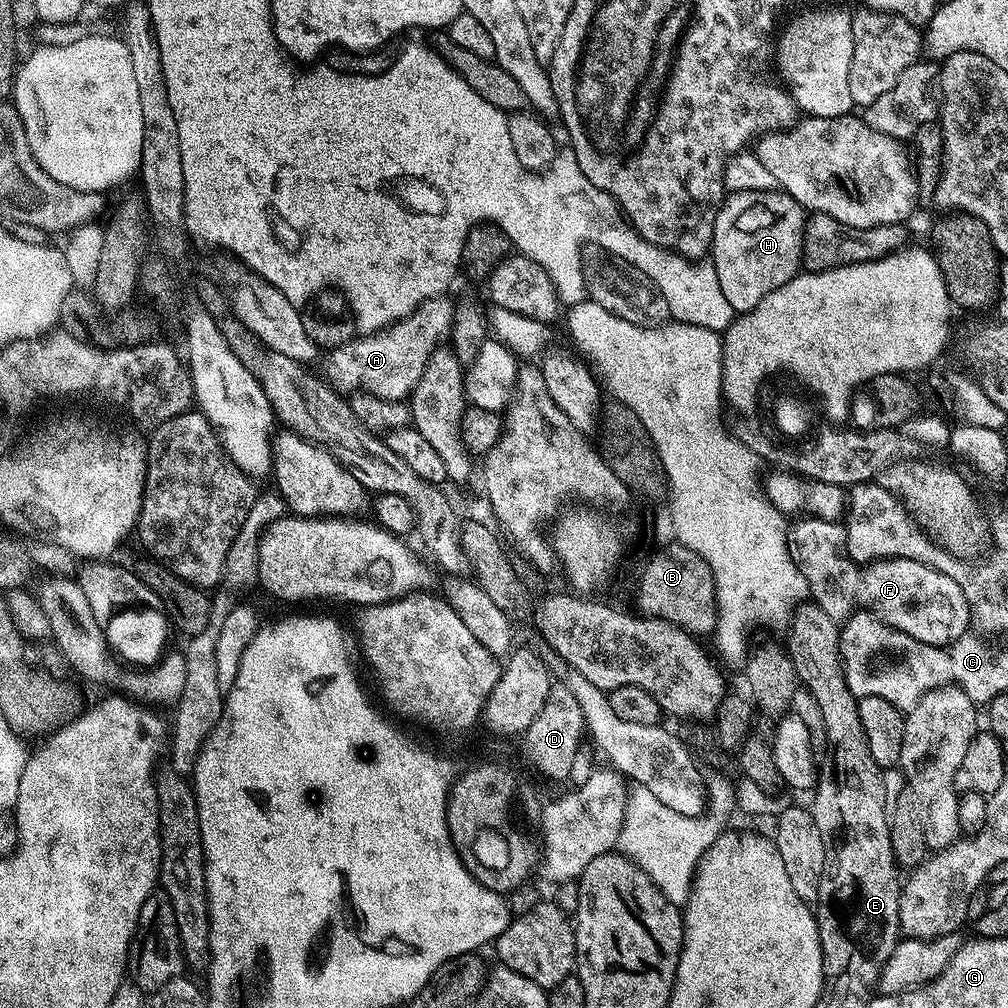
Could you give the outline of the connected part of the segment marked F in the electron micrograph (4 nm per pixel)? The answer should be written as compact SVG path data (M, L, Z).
M800 518L795 522L797 524L793 523L788 530L788 557L796 563L802 578L806 578L811 603L826 610L826 614L830 614L832 620L843 622L858 607L871 612L879 620L884 620L891 628L910 634L916 640L932 638L936 632L934 640L940 646L952 644L967 633L970 622L968 596L962 590L962 586L954 582L954 578L922 561L889 558L875 561L867 566L859 566L842 551L841 545L846 540L843 523L813 518Z

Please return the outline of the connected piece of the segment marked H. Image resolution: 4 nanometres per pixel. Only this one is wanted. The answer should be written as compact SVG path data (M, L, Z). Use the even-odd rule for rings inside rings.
M783 190L771 194L733 192L725 199L714 222L710 262L718 274L718 286L722 286L722 295L726 297L726 302L730 302L733 313L754 310L754 306L758 306L758 302L762 302L770 290L778 290L778 286L790 282L798 275L802 268L805 219L804 207Z

